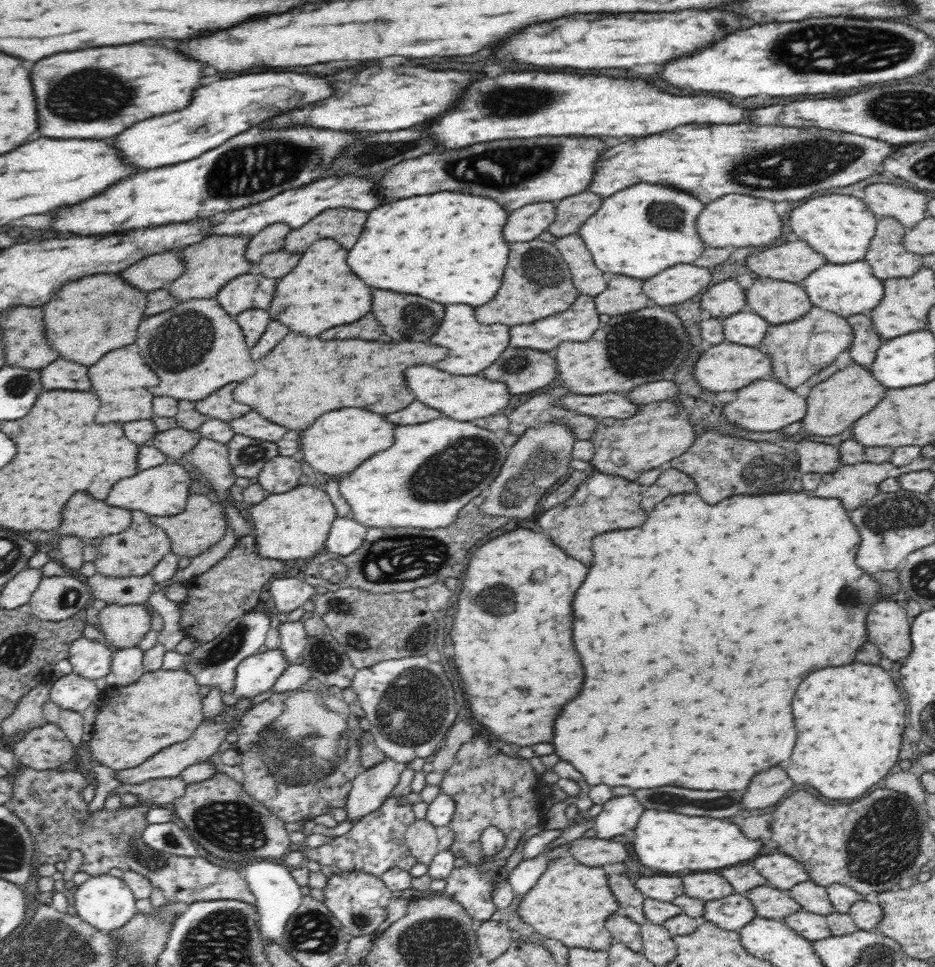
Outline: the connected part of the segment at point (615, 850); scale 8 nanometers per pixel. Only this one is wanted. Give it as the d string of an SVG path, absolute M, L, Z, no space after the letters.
M578 838L568 844L566 854L572 855L578 862L586 866L602 866L612 862L622 862L628 858L628 850L624 844L611 839Z

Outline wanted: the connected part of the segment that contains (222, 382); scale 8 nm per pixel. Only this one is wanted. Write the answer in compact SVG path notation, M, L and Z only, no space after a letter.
M215 298L182 301L160 314L144 317L137 332L144 362L160 378L160 386L150 387L156 396L204 400L222 386L240 383L254 374L254 362L241 326Z

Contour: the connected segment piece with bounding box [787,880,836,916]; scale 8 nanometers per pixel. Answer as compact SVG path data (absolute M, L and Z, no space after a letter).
M802 881L787 890L788 896L797 904L802 905L804 911L814 912L820 915L829 915L836 912L832 907L826 887L812 881Z

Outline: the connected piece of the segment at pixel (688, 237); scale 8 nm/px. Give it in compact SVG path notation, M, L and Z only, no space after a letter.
M636 184L605 198L602 208L584 222L578 233L584 239L596 266L606 275L625 275L646 281L674 264L692 264L703 255L706 244L696 230L698 214L704 212L704 208L706 206L700 200L686 192L660 184Z

